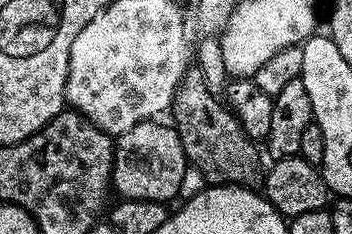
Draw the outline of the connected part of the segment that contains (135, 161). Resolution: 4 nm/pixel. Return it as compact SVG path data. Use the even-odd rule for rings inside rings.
M151 119L142 121L136 127L121 134L117 138L114 147L114 171L112 174L112 189L119 198L122 199L148 199L149 201L161 201L170 203L177 193L183 192L184 171L188 167L188 162L182 145L178 142L178 133L169 124L161 125L161 120Z

